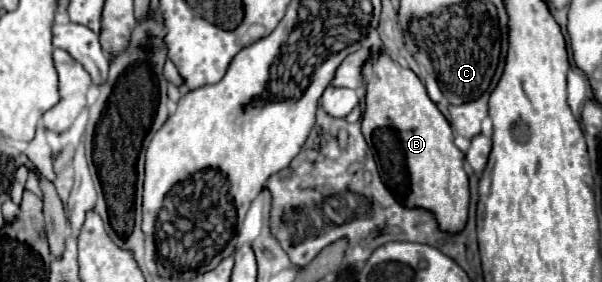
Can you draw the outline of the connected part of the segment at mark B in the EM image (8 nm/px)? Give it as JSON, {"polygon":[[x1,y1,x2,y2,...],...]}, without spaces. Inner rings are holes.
{"polygon":[[385,48,371,50,371,56,363,62,365,80,365,112,363,112,363,136,375,154,381,180,395,194,403,206,421,206,437,216,439,228,445,232,459,232,467,222,469,208,469,180,463,170,463,152,453,144,453,130,435,102,429,98,419,76,393,60]]}

